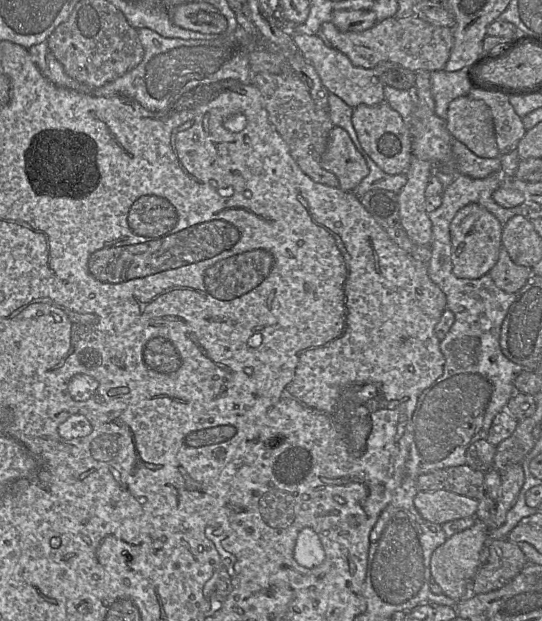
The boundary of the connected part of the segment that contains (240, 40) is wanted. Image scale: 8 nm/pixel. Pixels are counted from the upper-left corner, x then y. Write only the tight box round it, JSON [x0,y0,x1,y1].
[28,25,267,113]

